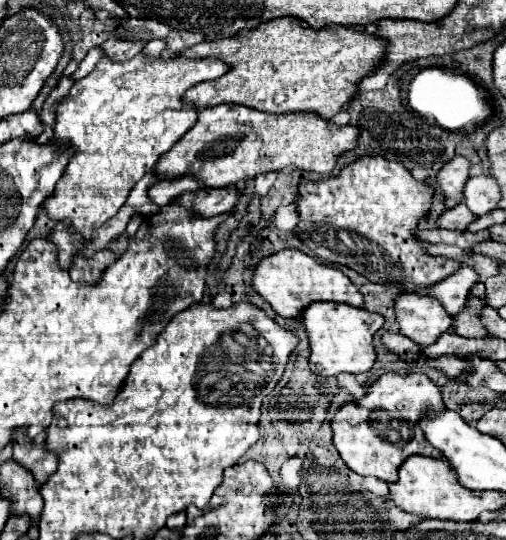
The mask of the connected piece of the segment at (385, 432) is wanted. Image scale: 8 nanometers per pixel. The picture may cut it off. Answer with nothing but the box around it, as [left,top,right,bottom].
[331,372,445,482]

